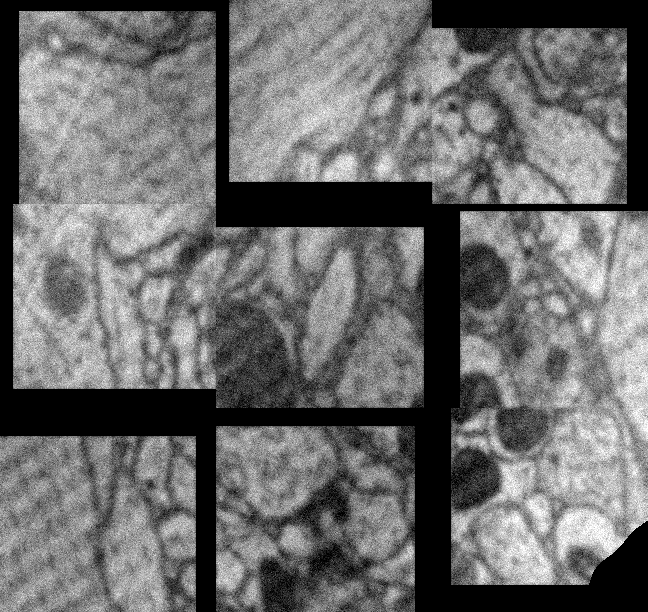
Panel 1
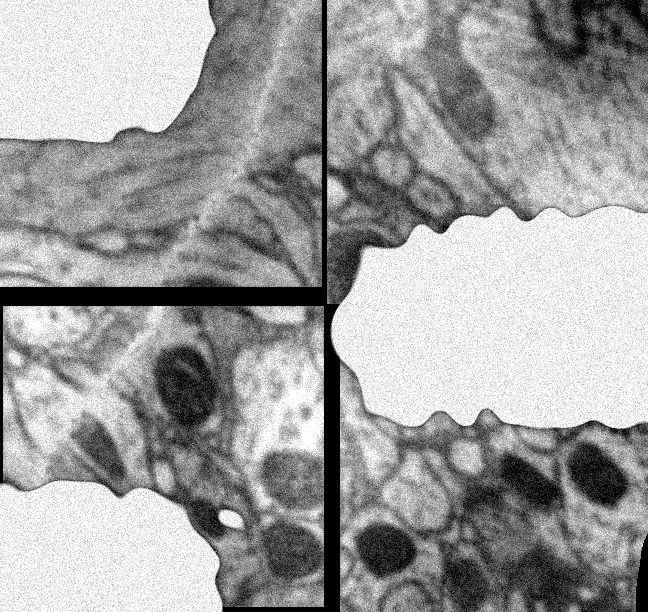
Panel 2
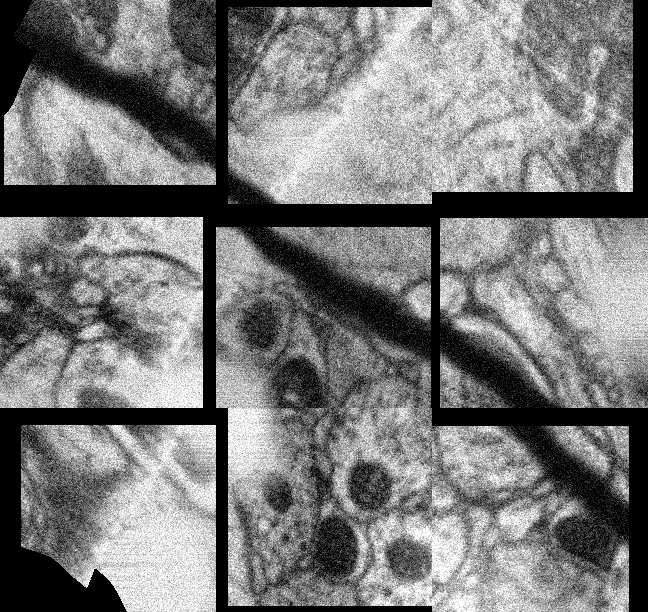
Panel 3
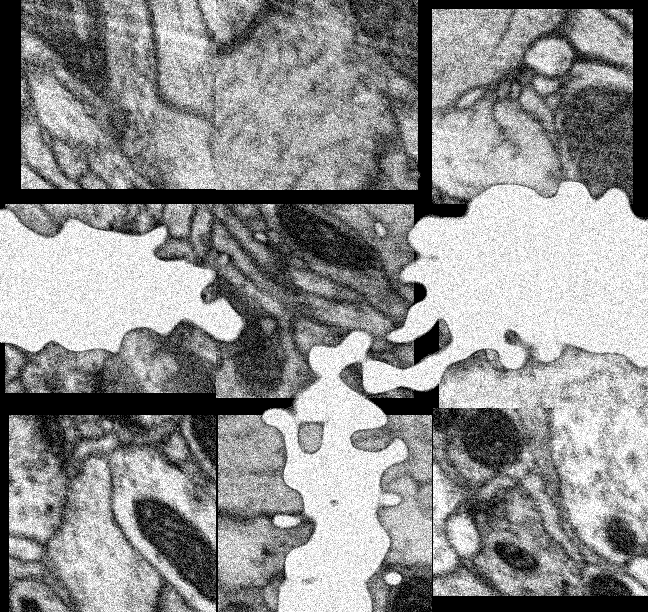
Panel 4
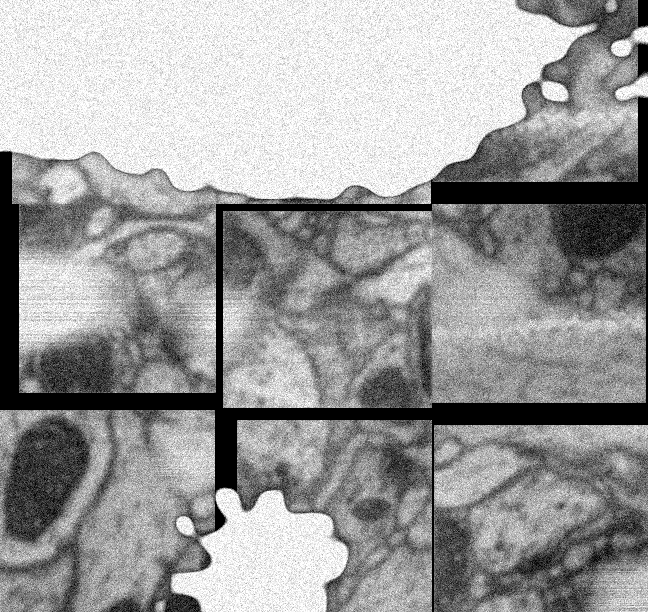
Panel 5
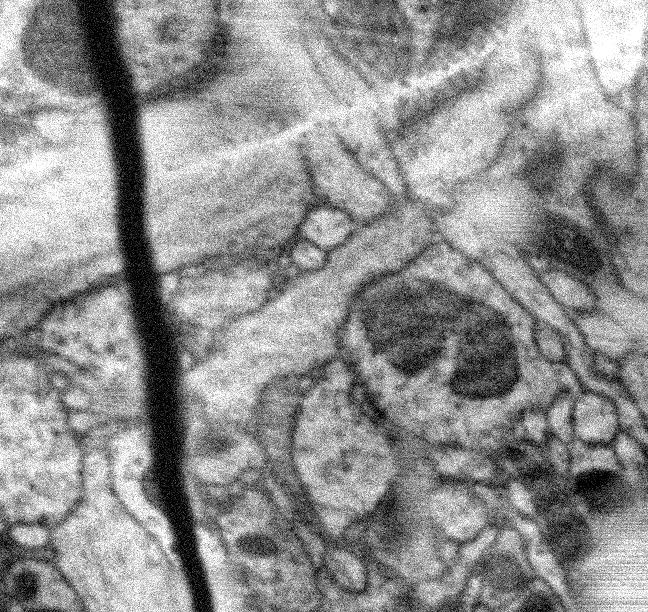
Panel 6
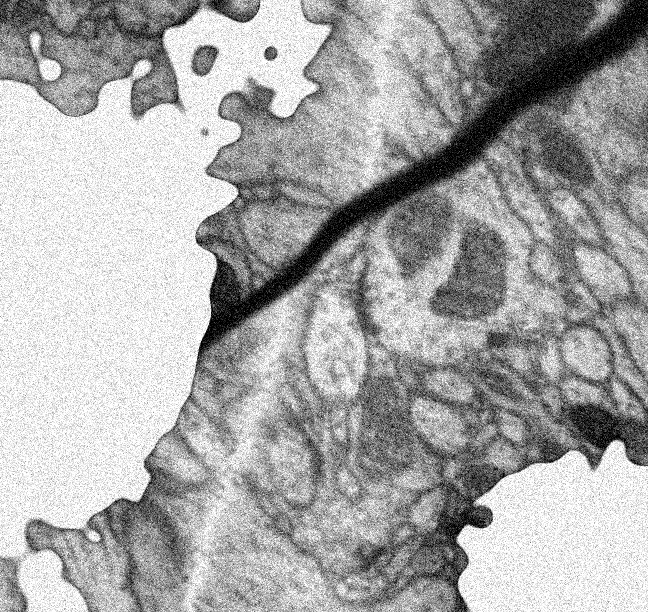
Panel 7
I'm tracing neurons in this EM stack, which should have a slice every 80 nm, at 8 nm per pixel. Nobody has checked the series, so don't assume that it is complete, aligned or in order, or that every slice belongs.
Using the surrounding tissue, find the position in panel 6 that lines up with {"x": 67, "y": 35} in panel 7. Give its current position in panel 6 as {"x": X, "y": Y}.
{"x": 58, "y": 142}

